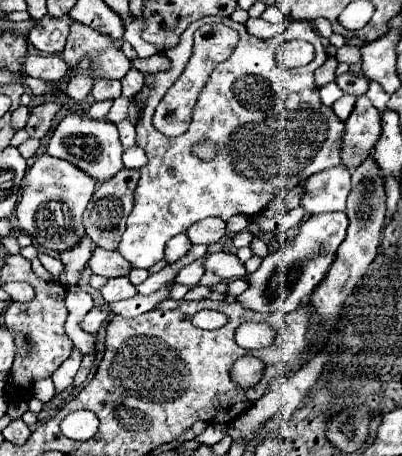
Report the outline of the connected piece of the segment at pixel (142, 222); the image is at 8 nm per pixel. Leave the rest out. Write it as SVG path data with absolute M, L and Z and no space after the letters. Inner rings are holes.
M203 17L203 19L195 21L181 35L179 45L175 49L165 51L165 55L169 57L171 67L167 71L153 73L153 79L151 79L153 89L149 91L149 95L143 103L139 121L135 123L137 145L145 149L149 161L143 169L139 169L141 179L139 179L139 185L135 191L135 207L127 219L127 231L123 233L123 239L119 245L119 253L127 261L131 261L133 267L141 267L141 269L149 269L151 265L161 261L165 243L173 235L185 233L191 223L195 223L199 219L207 219L207 217L221 217L223 221L229 221L233 215L255 217L257 213L261 213L267 207L267 203L271 199L285 195L289 189L301 185L307 177L311 177L319 171L325 171L329 167L337 167L341 163L339 149L341 149L343 129L345 129L345 123L339 121L339 117L335 117L333 109L325 107L319 101L319 93L313 85L313 73L317 67L321 67L327 61L327 53L325 53L323 39L317 35L313 25L307 21L291 21L289 27L283 33L279 33L277 37L257 39L247 33L245 25L239 25L239 23L231 21L229 17ZM205 23L225 23L233 29L237 29L239 37L241 37L239 45L235 47L229 61L219 63L219 67L215 67L211 71L205 87L199 93L195 107L193 107L189 129L179 137L165 137L151 125L151 117L153 117L157 105L161 103L161 99L165 97L167 89L183 73L183 69L193 53L193 33ZM289 39L305 39L311 45L315 45L315 53L317 53L315 59L301 69L283 69L275 61L275 53L277 53L279 45ZM203 139L215 141L223 149L223 153L219 153L219 157L215 157L215 161L205 163L205 161L199 161L191 153L191 145L197 141L203 141Z

